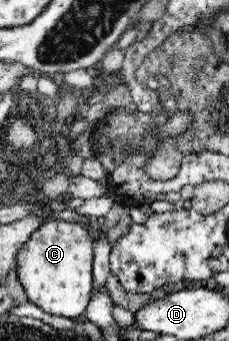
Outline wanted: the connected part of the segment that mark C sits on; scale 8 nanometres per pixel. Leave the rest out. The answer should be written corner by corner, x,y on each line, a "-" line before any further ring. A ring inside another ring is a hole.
49,219
18,250
17,274
29,302
52,316
82,318
93,294
93,242
86,225

